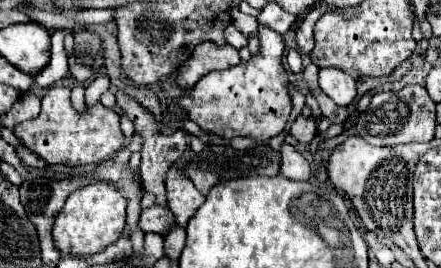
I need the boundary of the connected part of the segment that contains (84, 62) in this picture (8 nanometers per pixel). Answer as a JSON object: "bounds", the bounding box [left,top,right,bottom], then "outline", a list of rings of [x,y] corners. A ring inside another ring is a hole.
{"bounds":[68,28,104,82],"outline":[[[86,28],[74,32],[74,50],[68,56],[68,70],[78,82],[88,82],[100,76],[104,68],[104,48],[96,34],[88,34]],[[92,38],[92,40],[84,40]],[[86,42],[90,46],[86,46]]]}

